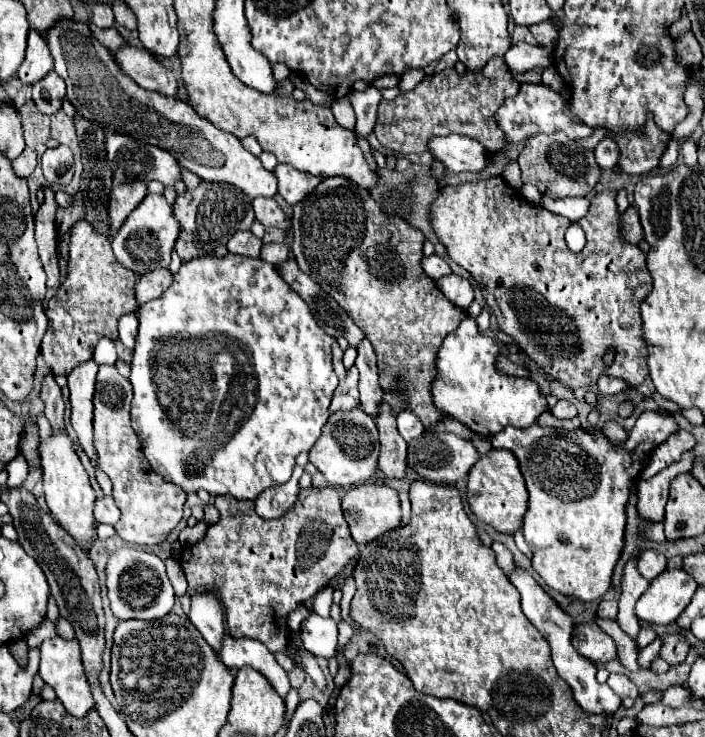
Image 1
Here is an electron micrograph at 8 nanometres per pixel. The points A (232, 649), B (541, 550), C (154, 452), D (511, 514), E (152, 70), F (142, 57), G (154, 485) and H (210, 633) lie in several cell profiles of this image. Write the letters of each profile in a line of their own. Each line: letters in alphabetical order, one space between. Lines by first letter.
A
B
C
D
E F
G
H

